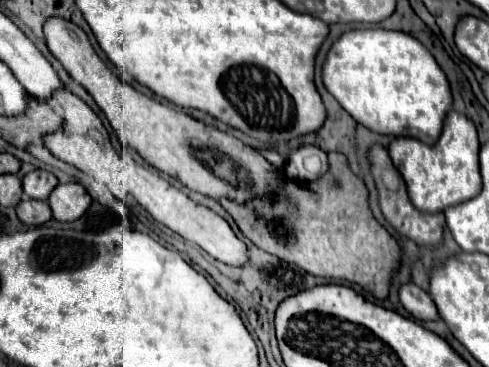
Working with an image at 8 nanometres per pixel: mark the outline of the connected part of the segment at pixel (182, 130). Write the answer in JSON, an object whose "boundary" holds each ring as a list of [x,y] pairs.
{"boundary":[[[50,17],[44,23],[44,39],[52,55],[64,65],[72,79],[88,89],[118,137],[126,137],[126,141],[156,169],[180,179],[188,189],[206,197],[228,197],[236,203],[280,191],[282,173],[274,169],[260,153],[236,137],[222,133],[184,111],[172,109],[166,103],[160,103],[124,83],[104,65],[88,35],[72,21],[64,17]]]}

